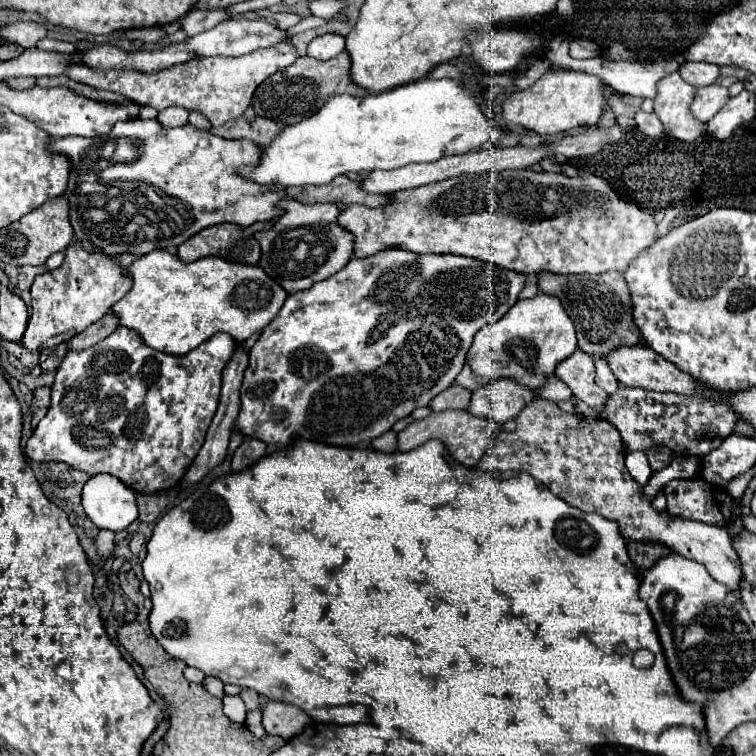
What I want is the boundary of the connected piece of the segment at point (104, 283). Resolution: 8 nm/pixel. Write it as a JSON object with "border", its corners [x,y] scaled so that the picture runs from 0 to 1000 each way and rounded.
{"border":[[[104,320],[86,331],[83,349],[46,368],[41,378],[41,418],[30,442],[30,458],[38,466],[70,463],[75,455],[89,452],[94,444],[110,439],[128,423],[134,423],[152,399],[157,399],[173,384],[173,368],[136,333],[115,333]]]}

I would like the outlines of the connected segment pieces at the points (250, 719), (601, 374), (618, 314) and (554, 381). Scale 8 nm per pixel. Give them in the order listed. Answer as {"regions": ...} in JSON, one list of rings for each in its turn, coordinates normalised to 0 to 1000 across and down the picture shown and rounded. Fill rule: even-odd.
{"regions":[[[[337,937],[337,939],[329,939],[327,942],[327,952],[324,952],[324,960],[337,971],[337,974],[353,974],[353,968],[348,966],[345,960],[345,937]]],[[[795,474],[795,476],[787,479],[787,487],[790,487],[787,508],[790,508],[792,513],[798,513],[803,521],[811,521],[811,519],[819,513],[819,505],[816,505],[816,500],[808,495],[808,489],[803,489],[803,479],[798,479],[798,474]]],[[[713,360],[710,378],[718,389],[737,392],[755,421],[766,463],[782,471],[798,471],[808,458],[840,458],[848,455],[845,437],[840,437],[835,421],[835,394],[829,384],[829,373],[819,360],[803,360],[795,365],[787,362],[731,362]]],[[[729,497],[724,511],[718,511],[718,516],[713,516],[713,524],[718,529],[729,529],[729,532],[742,532],[742,529],[755,529],[758,526],[758,519],[755,513],[742,505],[737,497]]]]}

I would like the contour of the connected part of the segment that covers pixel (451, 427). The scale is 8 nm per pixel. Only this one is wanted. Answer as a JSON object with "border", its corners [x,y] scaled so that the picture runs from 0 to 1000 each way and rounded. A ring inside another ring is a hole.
{"border":[[[589,542],[589,545],[567,548],[560,556],[549,556],[536,569],[530,569],[525,574],[525,598],[546,595],[562,587],[565,582],[581,582],[594,595],[594,603],[602,611],[607,611],[615,619],[626,619],[634,614],[634,608],[644,598],[644,590],[649,587],[649,579],[655,574],[660,574],[660,563],[652,558],[644,558],[642,553],[628,553],[626,548],[618,548],[615,542]]]}

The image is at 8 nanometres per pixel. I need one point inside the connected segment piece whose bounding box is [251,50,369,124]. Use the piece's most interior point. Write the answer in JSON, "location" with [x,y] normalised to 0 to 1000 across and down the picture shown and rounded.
{"location":[402,114]}

